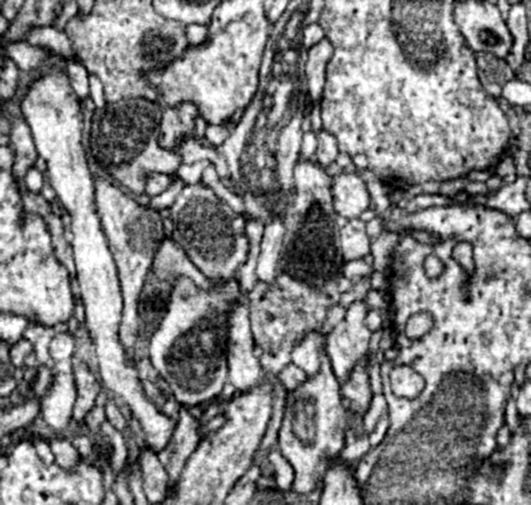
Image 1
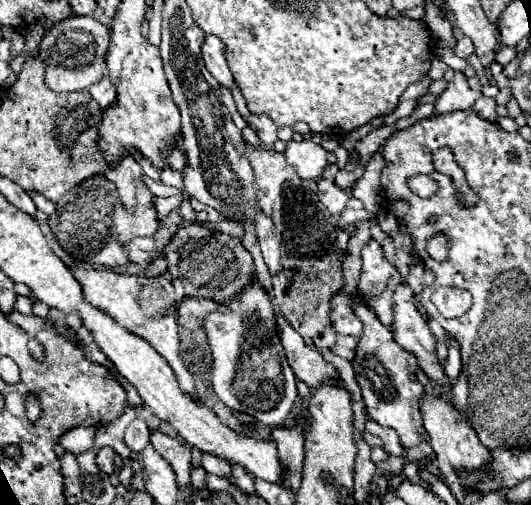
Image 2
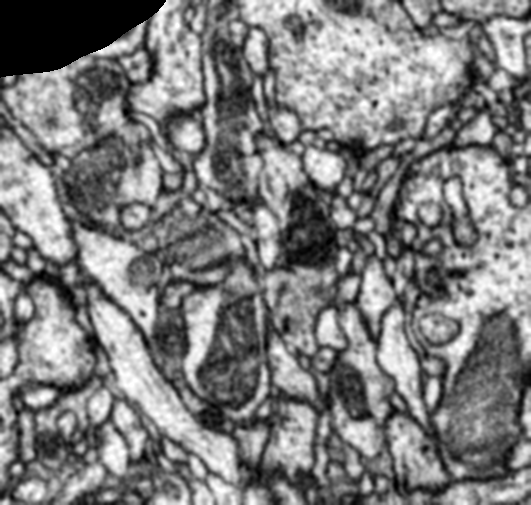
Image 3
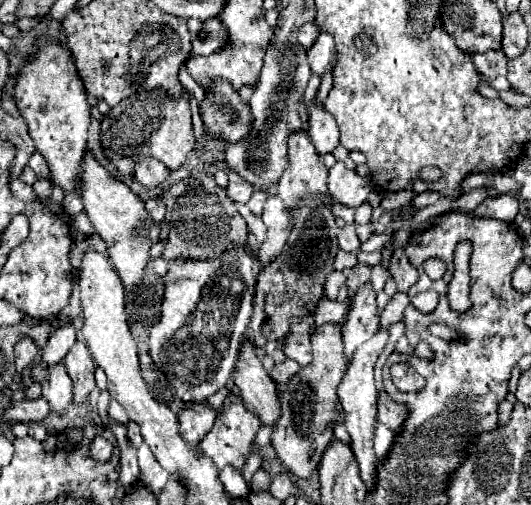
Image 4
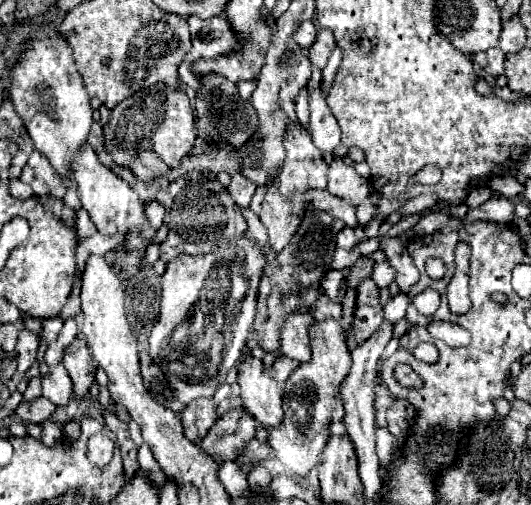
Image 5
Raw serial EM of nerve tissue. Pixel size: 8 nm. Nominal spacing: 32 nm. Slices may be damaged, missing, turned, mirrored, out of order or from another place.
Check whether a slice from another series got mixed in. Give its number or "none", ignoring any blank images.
none

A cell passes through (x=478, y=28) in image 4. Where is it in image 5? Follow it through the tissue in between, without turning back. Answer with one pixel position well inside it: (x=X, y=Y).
(x=473, y=23)

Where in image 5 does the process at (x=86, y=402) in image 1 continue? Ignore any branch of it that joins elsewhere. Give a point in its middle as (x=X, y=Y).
(x=78, y=360)

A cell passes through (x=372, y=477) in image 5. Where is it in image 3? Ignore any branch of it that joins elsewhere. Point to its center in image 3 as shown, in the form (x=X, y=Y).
(x=395, y=356)

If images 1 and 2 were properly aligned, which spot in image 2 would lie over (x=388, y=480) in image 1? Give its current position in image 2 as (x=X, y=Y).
(x=482, y=398)

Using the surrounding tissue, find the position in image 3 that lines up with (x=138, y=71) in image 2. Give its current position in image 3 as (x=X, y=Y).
(x=173, y=53)

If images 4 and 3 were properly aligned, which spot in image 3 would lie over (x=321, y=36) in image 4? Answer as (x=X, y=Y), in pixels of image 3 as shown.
(x=250, y=30)

